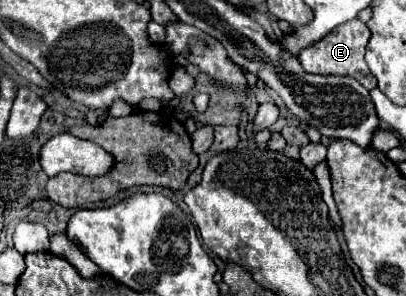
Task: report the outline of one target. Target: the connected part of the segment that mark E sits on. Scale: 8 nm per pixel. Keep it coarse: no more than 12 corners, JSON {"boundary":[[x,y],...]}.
{"boundary":[[349,20],[305,48],[309,74],[351,76],[377,88],[363,56],[369,28]]}

